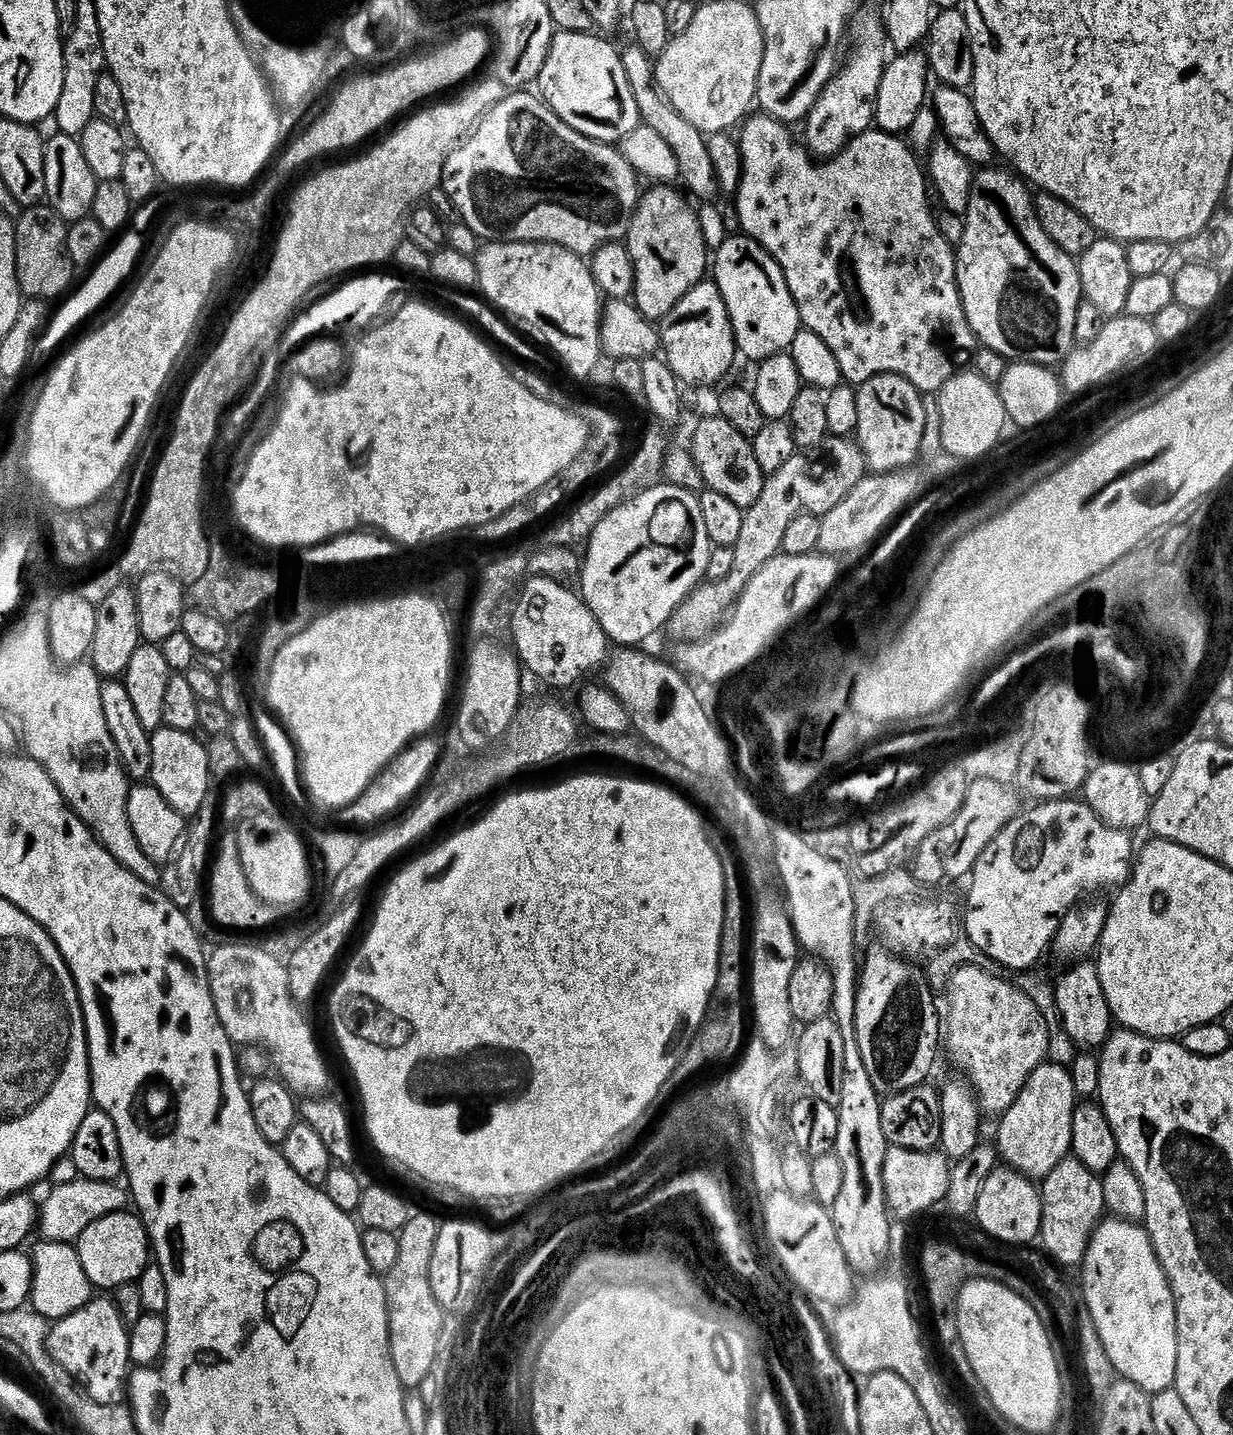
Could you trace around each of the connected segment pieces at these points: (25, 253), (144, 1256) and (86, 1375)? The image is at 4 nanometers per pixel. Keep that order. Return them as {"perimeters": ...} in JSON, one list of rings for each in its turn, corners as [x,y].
{"perimeters":[[[[36,205],[21,211],[16,220],[16,273],[25,297],[59,301],[73,287],[72,279],[78,276],[78,270],[68,253],[68,225],[69,221],[63,220],[50,206]]],[[[128,1210],[98,1218],[94,1226],[86,1226],[74,1247],[78,1258],[82,1258],[82,1270],[86,1270],[86,1278],[90,1278],[96,1290],[115,1290],[118,1286],[134,1284],[150,1263],[150,1241],[144,1221]]],[[[93,1298],[82,1310],[51,1325],[48,1338],[50,1358],[58,1362],[95,1404],[119,1404],[125,1399],[126,1385],[133,1367],[130,1358],[129,1325],[124,1323],[115,1299]]]]}

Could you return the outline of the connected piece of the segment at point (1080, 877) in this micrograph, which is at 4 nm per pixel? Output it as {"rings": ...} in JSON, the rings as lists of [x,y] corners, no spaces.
{"rings":[[[1061,798],[1059,800],[1050,800],[1047,802],[1037,803],[1036,808],[1032,808],[1029,812],[1021,811],[1009,824],[1004,827],[1002,834],[998,834],[998,838],[994,838],[994,842],[990,842],[990,846],[986,846],[986,850],[982,850],[982,854],[978,858],[976,867],[970,873],[970,881],[972,885],[968,888],[968,909],[962,912],[962,932],[968,935],[968,940],[981,952],[984,956],[989,956],[996,964],[1001,964],[1004,968],[1013,968],[1013,973],[1019,974],[1027,972],[1037,967],[1043,956],[1052,947],[1052,940],[1056,936],[1058,926],[1073,906],[1079,904],[1085,899],[1086,894],[1096,894],[1099,888],[1119,889],[1127,884],[1130,875],[1130,865],[1134,860],[1134,848],[1132,852],[1132,836],[1131,831],[1123,828],[1111,828],[1106,822],[1102,822],[1102,818],[1098,818],[1098,814],[1094,814],[1094,810],[1090,810],[1090,806],[1084,803],[1080,798]]]}

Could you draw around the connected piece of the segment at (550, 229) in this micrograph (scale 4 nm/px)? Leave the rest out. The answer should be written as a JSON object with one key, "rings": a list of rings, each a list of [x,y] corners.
{"rings":[[[513,91],[485,115],[476,134],[448,157],[442,187],[457,208],[459,219],[481,241],[561,244],[579,256],[591,257],[602,246],[627,237],[640,204],[641,177],[626,162],[619,147],[578,134],[539,95],[530,93]]]}

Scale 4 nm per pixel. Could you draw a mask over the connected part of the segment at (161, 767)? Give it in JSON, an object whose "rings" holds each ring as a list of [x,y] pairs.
{"rings":[[[160,727],[152,737],[152,775],[151,784],[159,790],[162,798],[170,802],[174,810],[185,818],[194,818],[198,810],[202,810],[202,802],[206,802],[209,792],[213,791],[214,781],[210,774],[208,749],[199,744],[193,733]]]}

